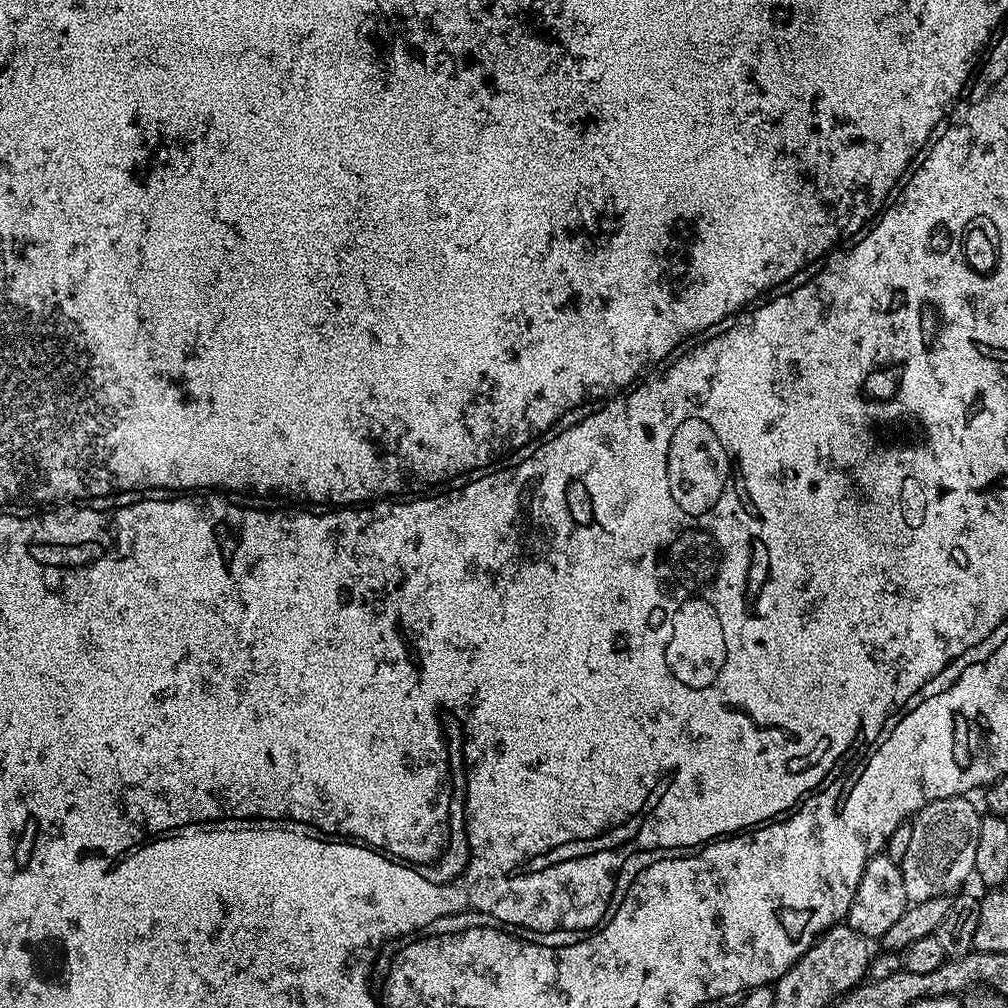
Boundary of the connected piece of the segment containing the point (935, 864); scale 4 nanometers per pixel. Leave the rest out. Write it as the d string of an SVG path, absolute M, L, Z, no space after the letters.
M968 796L942 798L930 802L911 817L910 846L898 861L902 886L906 886L906 898L911 903L926 902L926 898L952 896L963 889L960 887L968 879L973 879L982 812L970 801Z

